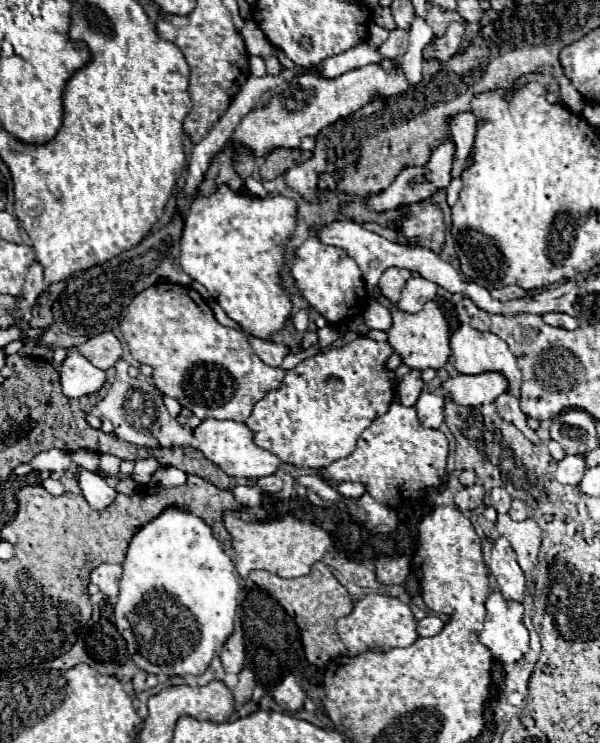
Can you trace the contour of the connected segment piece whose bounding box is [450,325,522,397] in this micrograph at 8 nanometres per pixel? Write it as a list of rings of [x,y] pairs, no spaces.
[[[460,325],[460,329],[456,329],[450,337],[450,349],[452,349],[452,357],[454,357],[454,367],[458,373],[466,373],[466,375],[478,375],[484,371],[502,373],[508,381],[508,393],[514,397],[520,397],[522,375],[520,375],[520,369],[516,365],[512,351],[506,347],[506,343],[502,339],[498,339],[492,333],[476,331],[470,325]]]

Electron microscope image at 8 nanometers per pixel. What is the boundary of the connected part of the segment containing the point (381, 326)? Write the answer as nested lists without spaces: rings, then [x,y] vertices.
[[[372,301],[364,313],[364,321],[368,329],[378,329],[378,331],[388,331],[392,327],[392,315],[390,311],[380,305],[378,301]]]

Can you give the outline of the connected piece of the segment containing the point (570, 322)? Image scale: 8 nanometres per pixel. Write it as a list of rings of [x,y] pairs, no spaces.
[[[546,313],[542,315],[544,323],[552,325],[552,327],[562,327],[562,329],[576,329],[578,321],[566,313]]]

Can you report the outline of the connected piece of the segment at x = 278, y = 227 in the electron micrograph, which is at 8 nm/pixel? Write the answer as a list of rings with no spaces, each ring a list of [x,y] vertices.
[[[218,187],[210,197],[196,197],[186,215],[182,243],[180,243],[180,267],[218,301],[230,319],[234,319],[244,333],[260,339],[268,339],[280,331],[290,317],[290,299],[280,287],[280,265],[284,243],[292,237],[296,225],[296,203],[288,197],[254,197],[234,193],[228,187]]]

